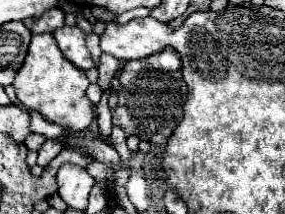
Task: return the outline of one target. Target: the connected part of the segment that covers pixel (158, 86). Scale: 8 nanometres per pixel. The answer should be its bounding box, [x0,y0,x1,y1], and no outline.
[111,47,187,145]

